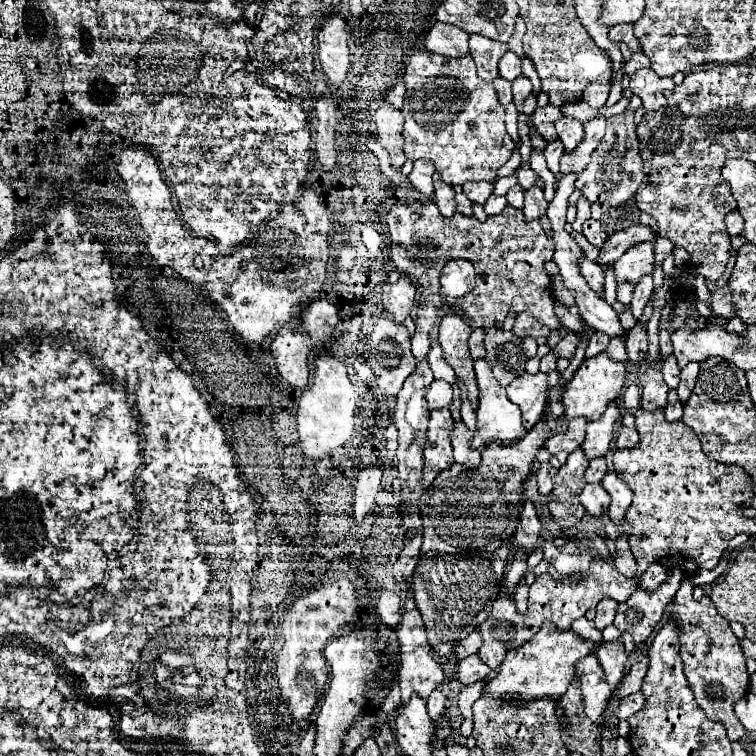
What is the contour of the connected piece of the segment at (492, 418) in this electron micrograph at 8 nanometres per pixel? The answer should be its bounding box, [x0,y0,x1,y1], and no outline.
[472,359,526,449]

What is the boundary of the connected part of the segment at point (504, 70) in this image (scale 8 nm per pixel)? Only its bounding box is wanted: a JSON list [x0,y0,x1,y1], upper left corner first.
[498,51,522,81]

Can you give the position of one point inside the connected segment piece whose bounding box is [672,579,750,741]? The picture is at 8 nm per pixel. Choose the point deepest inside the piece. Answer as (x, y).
(713, 662)

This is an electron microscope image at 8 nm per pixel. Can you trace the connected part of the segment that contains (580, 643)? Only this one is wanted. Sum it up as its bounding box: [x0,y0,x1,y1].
[484,623,592,703]

